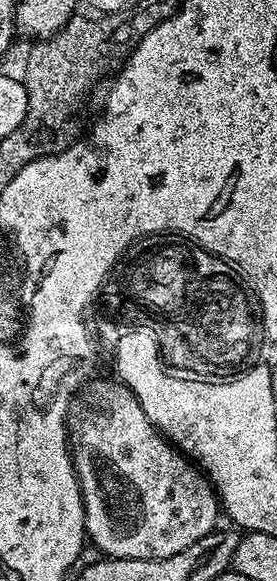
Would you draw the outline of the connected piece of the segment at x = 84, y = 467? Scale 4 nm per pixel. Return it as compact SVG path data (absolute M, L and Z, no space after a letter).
M102 381L98 387L98 408L95 411L82 411L75 414L68 423L68 438L70 441L70 457L74 461L74 474L78 476L78 484L82 490L82 500L86 510L86 538L91 544L99 547L103 556L112 559L163 559L172 557L172 553L180 553L180 549L188 549L195 541L200 541L209 531L219 526L220 504L209 479L198 470L197 466L187 456L183 455L166 436L162 435L148 421L144 409L140 409L140 401L122 384L110 384Z

